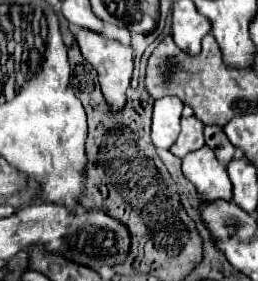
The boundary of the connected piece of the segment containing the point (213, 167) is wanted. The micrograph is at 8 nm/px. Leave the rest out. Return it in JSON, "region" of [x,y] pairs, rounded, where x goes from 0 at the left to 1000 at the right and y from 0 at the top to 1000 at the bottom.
{"region":[[[806,520],[713,555],[705,612],[760,662],[760,683],[791,719],[899,719],[899,655],[876,591],[845,577]]]}

